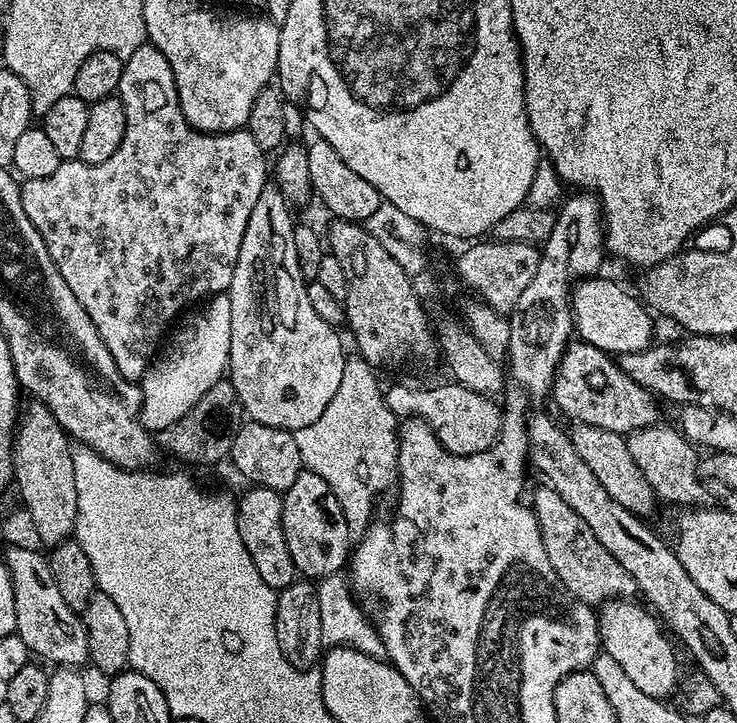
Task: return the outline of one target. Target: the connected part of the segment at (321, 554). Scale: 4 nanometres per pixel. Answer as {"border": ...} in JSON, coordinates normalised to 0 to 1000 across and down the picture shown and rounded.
{"border":[[[410,650],[399,661],[399,672],[383,685],[383,739],[388,739],[388,757],[393,759],[393,772],[399,772],[403,793],[425,805],[455,798],[455,791],[474,779],[480,741],[472,733],[459,689],[448,683],[442,661],[426,651]]]}

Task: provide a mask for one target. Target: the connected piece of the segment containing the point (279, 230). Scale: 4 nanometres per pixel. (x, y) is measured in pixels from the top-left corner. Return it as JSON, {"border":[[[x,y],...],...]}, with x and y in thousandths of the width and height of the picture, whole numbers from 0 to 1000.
{"border":[[[361,257],[355,268],[350,268],[350,279],[345,279],[345,292],[339,296],[339,307],[334,307],[334,324],[328,324],[328,346],[323,346],[323,362],[318,368],[318,385],[312,390],[307,408],[312,412],[312,495],[309,497],[308,524],[315,527],[318,539],[326,552],[326,560],[331,564],[332,577],[341,585],[355,589],[372,589],[398,600],[411,599],[422,586],[431,584],[437,567],[448,562],[448,550],[453,550],[459,534],[464,534],[464,512],[469,497],[467,476],[461,472],[461,459],[448,452],[437,440],[431,440],[431,433],[426,423],[421,423],[418,400],[412,380],[407,376],[404,357],[399,351],[399,304],[385,299],[380,288],[369,288],[369,277],[381,275],[380,261],[373,257]]]}

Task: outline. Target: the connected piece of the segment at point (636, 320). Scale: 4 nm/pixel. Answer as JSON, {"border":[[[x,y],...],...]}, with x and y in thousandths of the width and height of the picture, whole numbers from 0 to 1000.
{"border":[[[792,385],[775,400],[779,459],[791,474],[826,490],[868,487],[886,474],[886,433],[862,408],[847,404],[841,393],[815,385]]]}

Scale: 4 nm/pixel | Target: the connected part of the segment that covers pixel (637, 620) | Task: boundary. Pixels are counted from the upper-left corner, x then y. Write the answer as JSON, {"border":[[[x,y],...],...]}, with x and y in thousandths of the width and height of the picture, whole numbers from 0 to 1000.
{"border":[[[826,831],[813,845],[817,902],[818,906],[833,910],[833,916],[839,916],[844,927],[849,927],[855,943],[860,943],[860,949],[866,949],[871,960],[882,960],[882,965],[889,968],[901,968],[913,952],[917,938],[913,887],[904,878],[897,859],[872,834],[868,837],[858,833],[860,831]]]}

